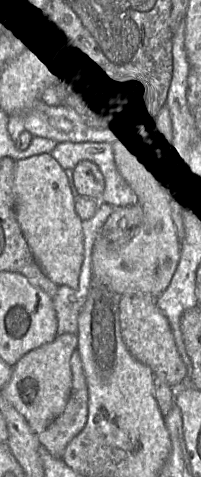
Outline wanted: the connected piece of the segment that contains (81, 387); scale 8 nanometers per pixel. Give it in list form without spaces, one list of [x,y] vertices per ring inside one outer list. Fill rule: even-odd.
[[[79,350],[70,359],[72,387],[63,413],[46,430],[38,434],[43,447],[55,458],[62,459],[68,443],[81,432],[88,418],[88,386]]]

